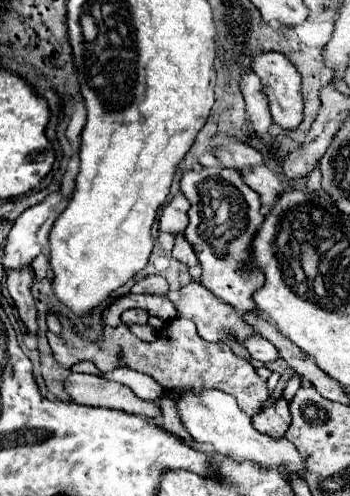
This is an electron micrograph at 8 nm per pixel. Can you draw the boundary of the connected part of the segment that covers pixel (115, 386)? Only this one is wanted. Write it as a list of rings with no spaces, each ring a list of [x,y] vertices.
[[[72,373],[64,383],[66,393],[72,397],[78,405],[94,405],[94,407],[106,407],[106,409],[122,409],[126,413],[134,415],[146,415],[146,417],[158,417],[160,407],[154,401],[142,401],[134,395],[134,391],[122,383],[108,381],[98,375],[86,375],[86,373]]]

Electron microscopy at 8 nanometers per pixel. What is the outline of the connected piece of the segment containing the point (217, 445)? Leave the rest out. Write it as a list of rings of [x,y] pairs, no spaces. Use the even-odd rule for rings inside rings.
[[[172,389],[172,391],[164,391],[162,397],[168,397],[176,403],[178,417],[182,425],[186,427],[186,431],[196,441],[208,443],[216,453],[230,455],[238,461],[244,461],[244,459],[256,461],[264,467],[272,467],[280,471],[284,477],[288,477],[290,473],[296,473],[298,477],[302,477],[304,463],[296,447],[288,439],[272,439],[256,431],[252,425],[252,419],[238,407],[238,401],[232,395],[222,393],[218,389],[202,389],[200,393],[194,389]]]

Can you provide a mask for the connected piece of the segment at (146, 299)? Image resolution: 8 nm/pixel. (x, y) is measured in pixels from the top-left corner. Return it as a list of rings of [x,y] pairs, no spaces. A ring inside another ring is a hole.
[[[130,295],[130,299],[134,299],[130,301],[132,307],[146,309],[150,315],[160,317],[164,321],[170,321],[178,315],[174,303],[166,295]]]

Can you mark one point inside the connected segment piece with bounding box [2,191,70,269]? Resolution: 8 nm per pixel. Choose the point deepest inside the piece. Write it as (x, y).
(30, 231)

